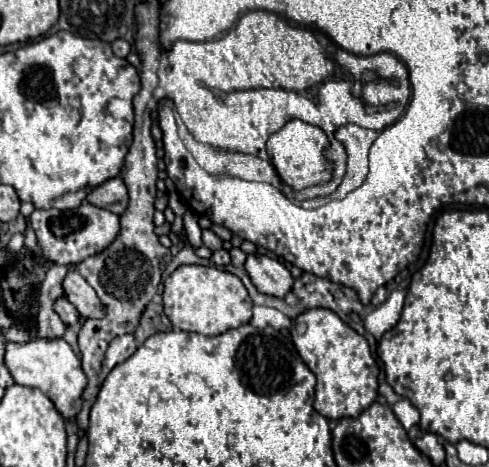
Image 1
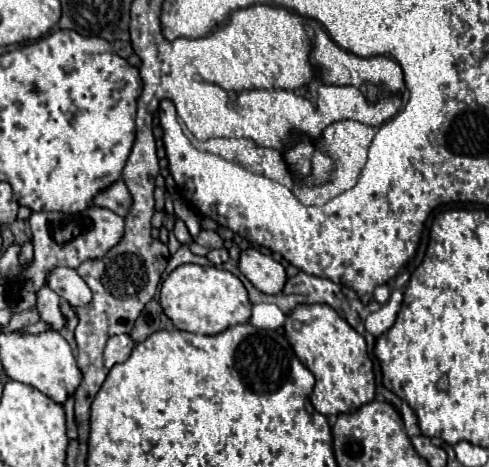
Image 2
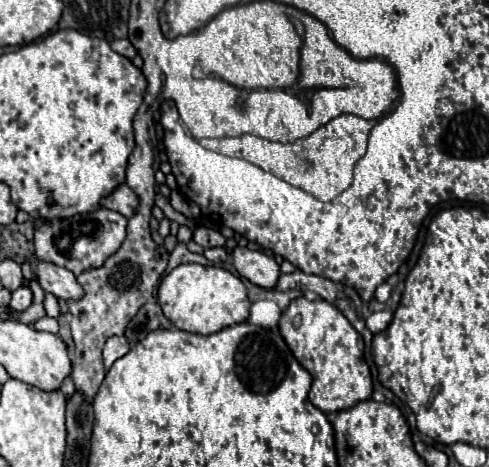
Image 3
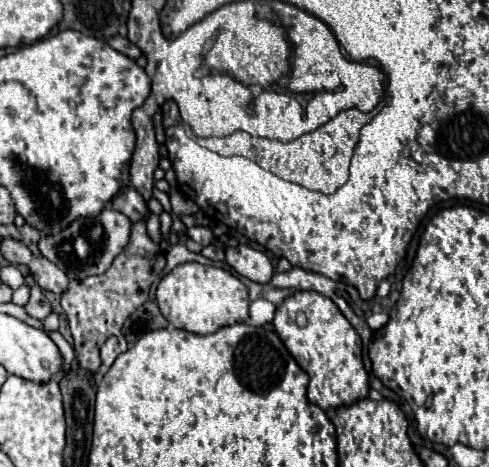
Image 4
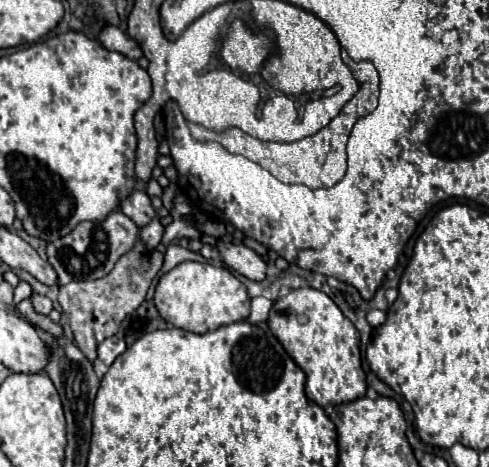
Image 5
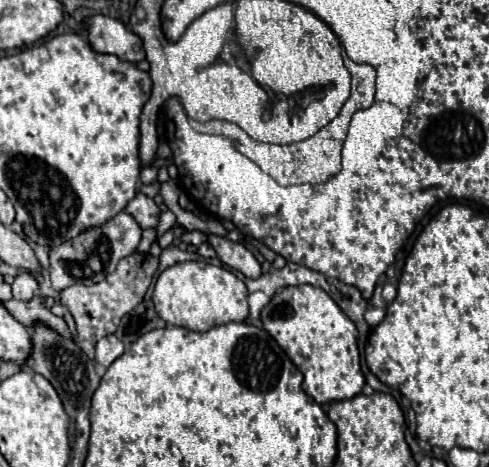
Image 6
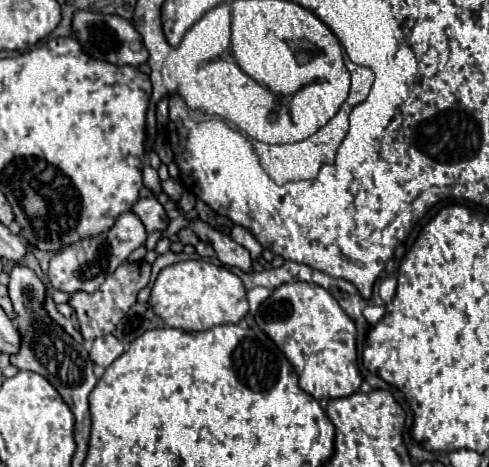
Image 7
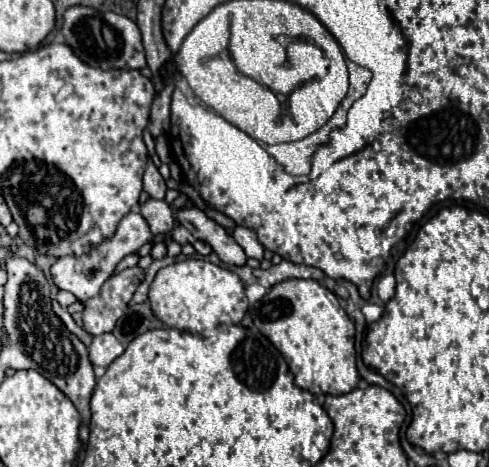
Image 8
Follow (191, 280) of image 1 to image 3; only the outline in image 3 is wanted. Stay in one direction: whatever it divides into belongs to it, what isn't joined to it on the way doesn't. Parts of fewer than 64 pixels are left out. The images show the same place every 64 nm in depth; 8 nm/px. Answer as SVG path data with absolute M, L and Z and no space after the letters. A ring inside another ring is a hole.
M180 264L160 282L158 302L164 316L176 328L194 334L214 334L222 328L246 322L250 316L250 300L242 280L232 272L216 266Z

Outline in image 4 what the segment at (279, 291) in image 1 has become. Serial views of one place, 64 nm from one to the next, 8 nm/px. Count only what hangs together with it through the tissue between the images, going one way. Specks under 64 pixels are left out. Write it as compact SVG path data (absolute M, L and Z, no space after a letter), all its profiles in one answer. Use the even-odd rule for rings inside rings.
M250 246L226 248L226 262L244 278L258 284L268 284L274 276L274 266L270 258Z

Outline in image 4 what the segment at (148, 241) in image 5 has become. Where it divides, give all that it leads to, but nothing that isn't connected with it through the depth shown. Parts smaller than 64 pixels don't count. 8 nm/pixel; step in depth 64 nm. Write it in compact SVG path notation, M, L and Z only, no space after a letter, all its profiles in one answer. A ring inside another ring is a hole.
M151 214L150 217L151 218L146 222L147 232L150 238L158 244L161 240L160 220L159 218L156 218L158 216L155 214Z

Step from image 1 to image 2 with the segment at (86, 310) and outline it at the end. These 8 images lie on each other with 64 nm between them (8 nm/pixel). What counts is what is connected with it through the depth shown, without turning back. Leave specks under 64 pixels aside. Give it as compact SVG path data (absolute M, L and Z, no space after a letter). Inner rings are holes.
M54 268L48 278L48 286L60 294L66 302L70 302L74 308L86 306L92 300L92 290L88 284L78 276L72 268Z

